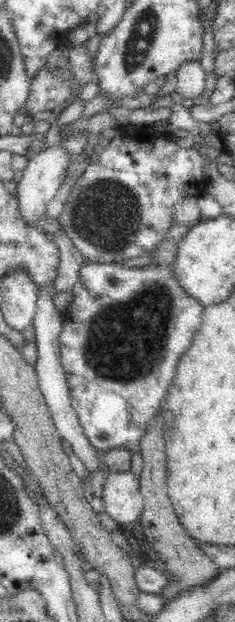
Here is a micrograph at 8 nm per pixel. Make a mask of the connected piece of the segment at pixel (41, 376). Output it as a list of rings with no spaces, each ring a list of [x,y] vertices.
[[[55,279],[47,285],[39,286],[38,290],[37,309],[33,327],[35,327],[36,331],[36,344],[39,355],[34,368],[38,374],[38,383],[40,384],[41,392],[46,398],[46,403],[51,411],[51,415],[53,415],[53,421],[55,422],[55,427],[57,427],[60,437],[70,444],[72,452],[79,456],[80,460],[85,463],[87,470],[89,472],[95,472],[97,468],[101,468],[101,462],[103,460],[97,457],[95,449],[93,449],[93,446],[87,441],[82,432],[77,414],[73,410],[73,407],[71,407],[69,387],[67,387],[67,379],[65,379],[65,369],[61,365],[59,336],[61,335],[63,322],[62,314],[57,311],[57,307],[55,307],[55,302],[53,301],[53,298],[55,298],[54,282]]]

